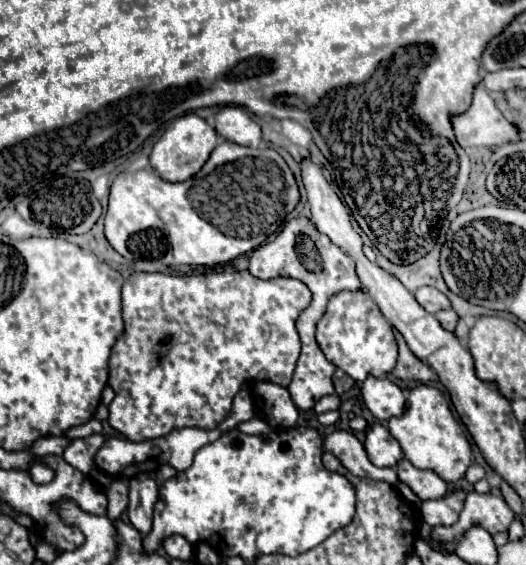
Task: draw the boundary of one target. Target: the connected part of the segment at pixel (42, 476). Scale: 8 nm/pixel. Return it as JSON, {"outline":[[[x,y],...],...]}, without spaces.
{"outline":[[[36,461],[36,463],[32,463],[32,467],[30,467],[30,477],[32,477],[32,481],[36,481],[36,483],[48,483],[48,481],[52,481],[54,471],[52,471],[48,465]]]}

